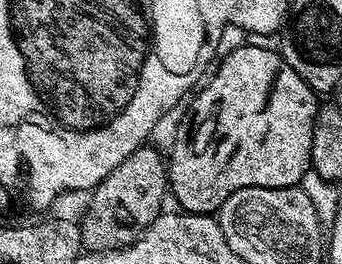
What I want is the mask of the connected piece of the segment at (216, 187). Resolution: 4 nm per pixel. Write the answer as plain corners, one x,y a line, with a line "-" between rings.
244,44
235,51
225,56
224,62
217,68
216,75
211,81
201,86
201,89
194,95
191,106
185,112
180,120
179,126
173,130
174,142
169,146
171,158
169,154
169,165
167,168
167,176
169,179
169,190
179,201
178,209
188,214
209,214
214,215
218,211
219,206
233,192
237,192
246,186
260,186
261,188
285,188
286,186
299,186
303,178
307,175
307,171
311,169
311,145
313,144
313,124
315,117
320,108
316,91
312,90
310,84
301,76
297,76
297,72
293,72
293,68
289,68
289,64
274,49
266,50
263,46
251,46

